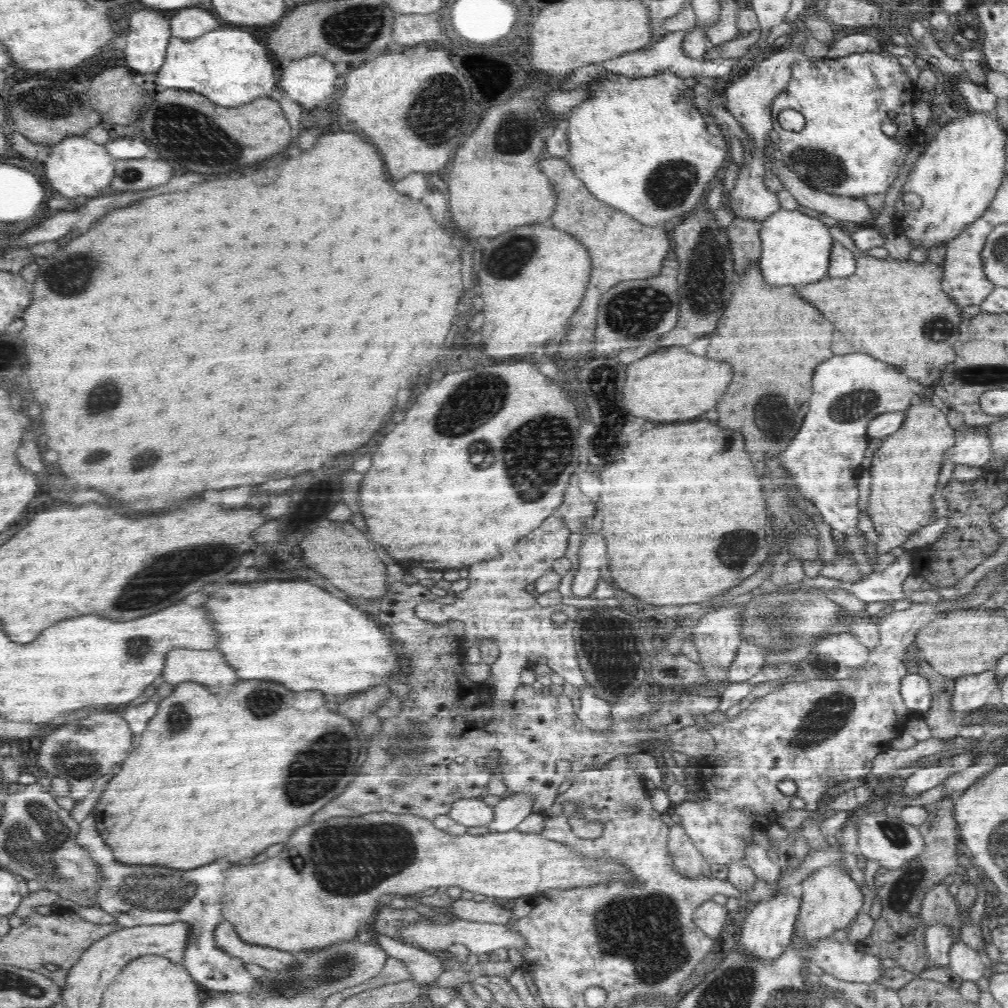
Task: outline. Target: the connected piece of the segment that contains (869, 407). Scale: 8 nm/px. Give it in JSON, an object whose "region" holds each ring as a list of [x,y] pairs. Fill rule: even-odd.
{"region":[[[858,352],[832,356],[830,360],[818,364],[812,378],[812,388],[814,392],[810,396],[804,424],[790,446],[780,454],[780,462],[790,472],[797,487],[800,486],[798,489],[802,496],[812,501],[821,512],[823,520],[832,529],[844,533],[841,551],[854,557],[859,574],[865,579],[874,567],[862,547],[865,541],[859,534],[857,502],[861,465],[871,439],[867,435],[868,425],[882,414],[905,411],[914,396],[930,397],[933,388],[923,387],[916,379],[898,372],[890,364]]]}

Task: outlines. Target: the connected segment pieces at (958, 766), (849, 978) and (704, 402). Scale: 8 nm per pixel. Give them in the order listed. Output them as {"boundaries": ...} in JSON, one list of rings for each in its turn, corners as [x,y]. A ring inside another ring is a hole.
{"boundaries":[[[[974,750],[954,755],[951,758],[943,758],[924,767],[920,766],[916,772],[906,779],[901,796],[907,796],[907,798],[918,796],[918,794],[938,786],[950,775],[968,768],[972,765],[972,753],[974,753]]],[[[834,937],[809,946],[806,955],[824,973],[842,982],[877,983],[878,978],[886,972],[882,968],[881,959],[874,956],[872,951],[860,952],[855,944],[840,943]]],[[[677,346],[651,352],[632,362],[626,374],[624,406],[633,417],[654,422],[682,422],[716,406],[732,380],[732,366],[728,362],[692,356],[686,346]]]]}

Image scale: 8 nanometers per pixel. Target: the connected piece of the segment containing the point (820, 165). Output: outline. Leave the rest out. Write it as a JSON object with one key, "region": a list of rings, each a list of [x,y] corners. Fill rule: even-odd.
{"region":[[[886,42],[884,44],[884,52],[856,53],[820,63],[806,58],[790,66],[792,70],[788,86],[778,94],[771,106],[773,129],[781,139],[779,154],[783,163],[808,186],[834,196],[857,198],[878,194],[882,197],[896,180],[906,154],[916,143],[919,130],[912,114],[917,102],[914,96],[915,82],[908,77],[892,47]],[[787,108],[802,112],[806,119],[804,130],[795,132],[780,127],[778,114]],[[886,121],[898,127],[898,133],[893,138],[888,138],[880,130]]]}

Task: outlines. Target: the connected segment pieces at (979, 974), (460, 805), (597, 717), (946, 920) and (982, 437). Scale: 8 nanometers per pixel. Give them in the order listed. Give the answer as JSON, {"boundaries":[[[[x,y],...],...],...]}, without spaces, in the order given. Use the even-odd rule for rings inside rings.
{"boundaries":[[[[961,941],[956,942],[950,948],[949,958],[949,966],[961,979],[976,983],[984,978],[987,969],[981,962],[982,956],[970,945]]],[[[483,798],[460,799],[452,803],[449,815],[458,824],[469,826],[486,826],[493,821],[494,807],[484,803]]],[[[575,687],[569,695],[574,712],[586,727],[605,731],[614,726],[609,719],[612,703],[598,698],[592,687]]],[[[936,883],[930,887],[922,899],[920,912],[925,926],[933,924],[954,925],[958,921],[958,910],[954,897],[950,895],[944,883]]],[[[966,432],[945,454],[952,464],[983,467],[993,457],[991,452],[991,442],[986,433]]]]}

